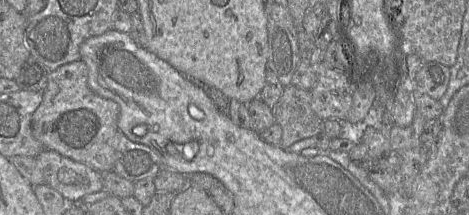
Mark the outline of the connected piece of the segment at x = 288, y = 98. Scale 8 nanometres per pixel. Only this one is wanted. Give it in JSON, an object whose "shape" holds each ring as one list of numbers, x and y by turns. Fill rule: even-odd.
{"shape":[[293,85,284,91,274,108,275,121,282,128,280,148,287,149,294,143,317,137,324,131,324,120,311,108,311,92]]}

